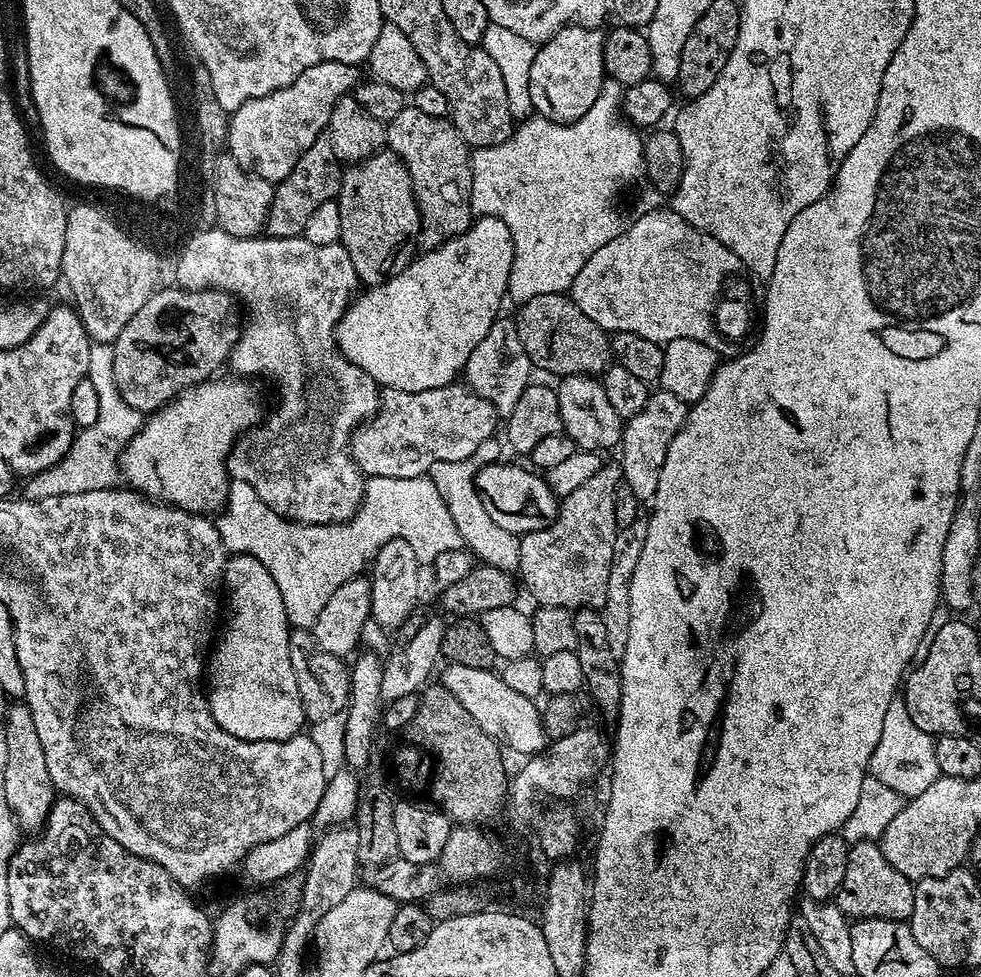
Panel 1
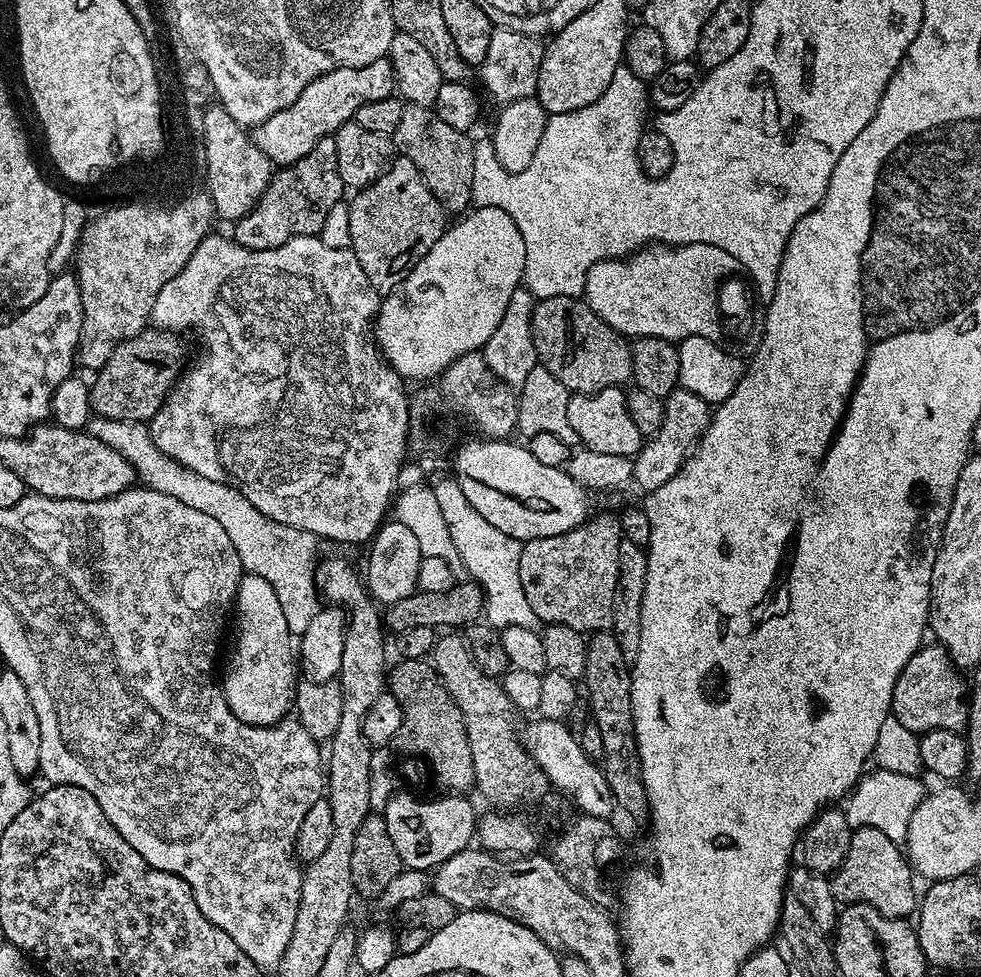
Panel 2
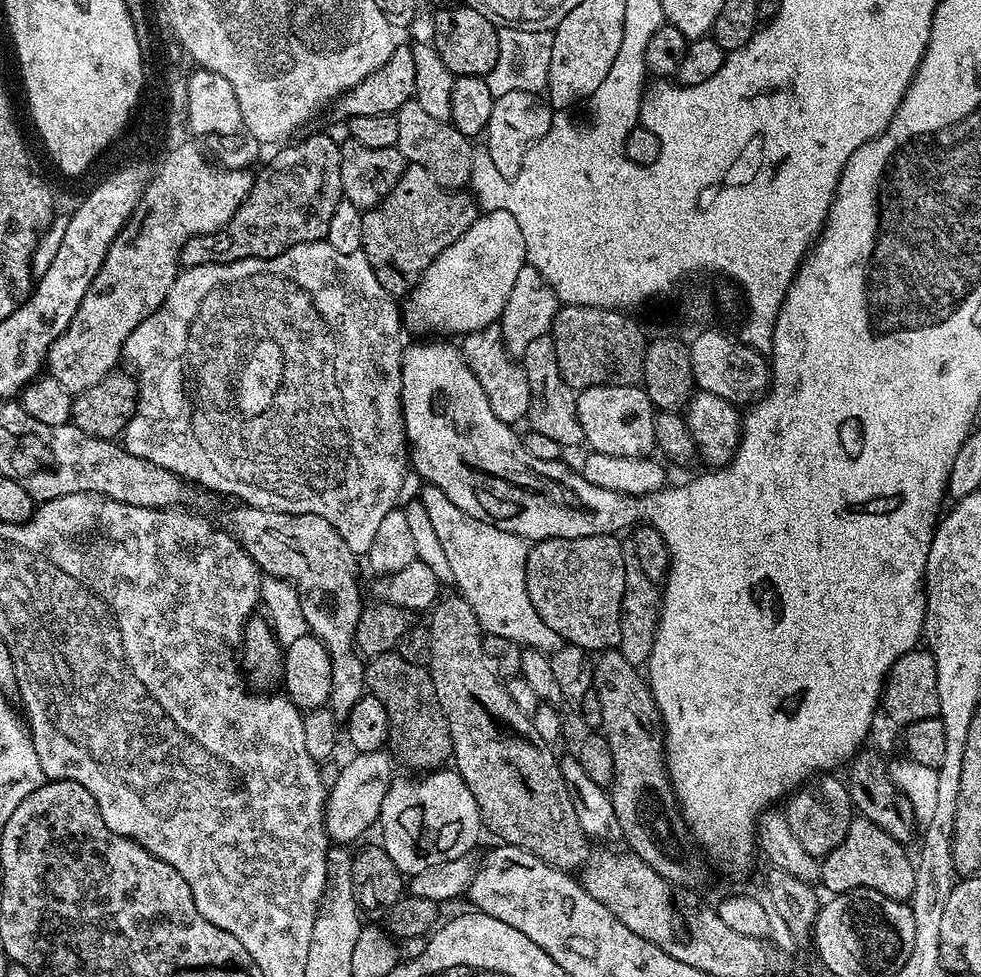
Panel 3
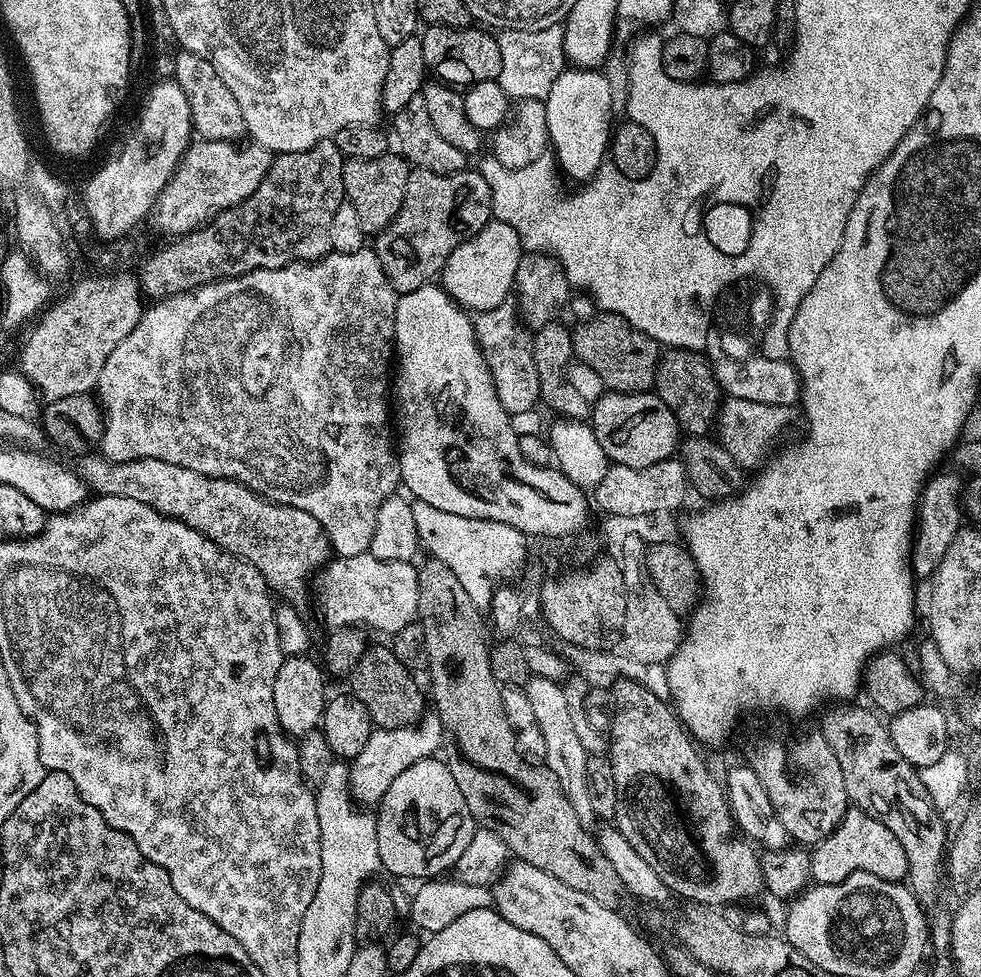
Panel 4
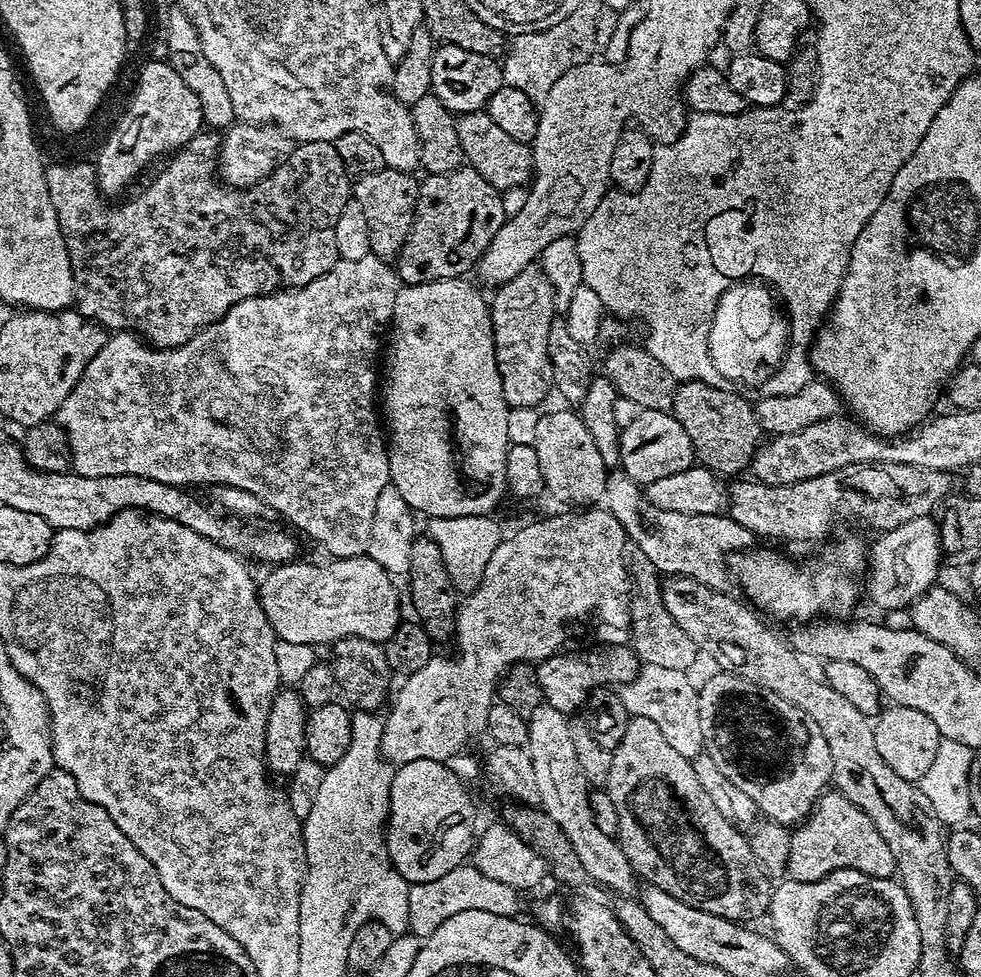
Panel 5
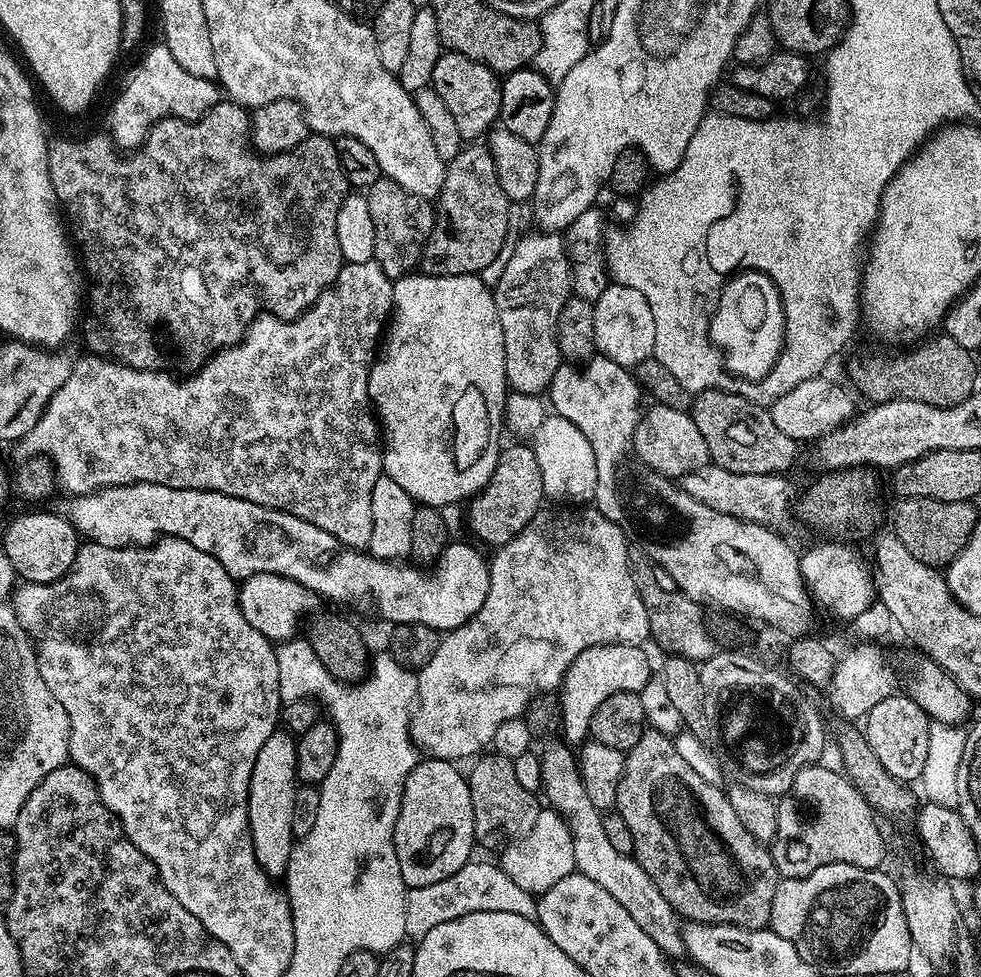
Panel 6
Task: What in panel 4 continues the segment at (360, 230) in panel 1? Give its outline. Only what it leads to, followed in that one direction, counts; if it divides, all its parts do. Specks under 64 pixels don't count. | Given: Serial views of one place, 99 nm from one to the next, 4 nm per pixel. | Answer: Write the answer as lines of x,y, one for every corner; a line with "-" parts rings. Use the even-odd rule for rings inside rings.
413,167
408,173
406,182
406,198
402,198
402,206
398,214
381,232
375,233
374,251
392,289
403,294
410,290
418,290
423,284
431,284
443,273
450,254
467,237
478,234
493,219
490,186
479,171
465,170
449,176
434,174
425,168

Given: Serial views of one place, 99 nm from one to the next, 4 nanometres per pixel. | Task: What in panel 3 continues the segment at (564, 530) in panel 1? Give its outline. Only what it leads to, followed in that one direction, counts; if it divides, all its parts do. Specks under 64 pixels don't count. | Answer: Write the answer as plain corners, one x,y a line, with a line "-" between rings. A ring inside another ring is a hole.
612,536
537,541
529,549
526,562
526,590
530,602
542,622
565,643
576,645
590,654
617,649
621,642
621,604
627,559
621,544

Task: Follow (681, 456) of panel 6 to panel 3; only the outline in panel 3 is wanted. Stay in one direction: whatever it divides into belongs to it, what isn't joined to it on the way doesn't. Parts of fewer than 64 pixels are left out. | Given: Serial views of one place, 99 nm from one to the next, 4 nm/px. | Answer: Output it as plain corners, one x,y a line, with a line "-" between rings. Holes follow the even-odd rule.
594,385
578,392
578,422
582,422
584,444
593,452
614,454
618,458
647,457
656,448
656,413
643,387
632,385

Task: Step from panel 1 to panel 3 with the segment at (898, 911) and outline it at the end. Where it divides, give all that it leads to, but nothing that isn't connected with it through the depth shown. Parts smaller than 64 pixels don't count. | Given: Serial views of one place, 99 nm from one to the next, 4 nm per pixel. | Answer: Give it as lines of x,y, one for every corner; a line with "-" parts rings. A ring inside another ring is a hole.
853,818
850,830
846,830
844,841
830,855
823,857
820,884
828,887
829,893
832,894
865,888
878,890
878,894
886,894
886,898
911,901
914,894
916,865
913,857
908,857
908,852
904,848
907,847
901,841
886,834
886,830
882,830
874,822

